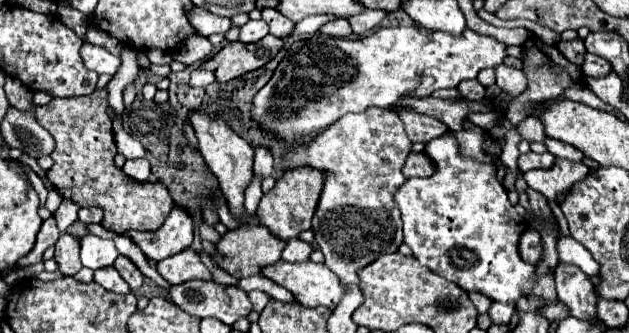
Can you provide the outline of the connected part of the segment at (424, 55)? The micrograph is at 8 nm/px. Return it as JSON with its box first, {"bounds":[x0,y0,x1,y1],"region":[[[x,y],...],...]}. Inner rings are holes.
{"bounds":[253,26,507,140],"region":[[[421,26],[409,28],[379,28],[377,32],[365,36],[363,40],[343,40],[343,38],[329,38],[325,34],[313,34],[307,40],[297,40],[291,44],[283,60],[279,62],[273,78],[261,88],[255,96],[253,116],[259,124],[285,140],[295,140],[299,136],[309,136],[315,132],[325,130],[337,118],[345,116],[347,112],[363,112],[371,106],[379,108],[393,108],[397,98],[405,94],[413,96],[431,96],[439,88],[457,88],[461,80],[475,78],[483,68],[495,68],[503,64],[507,46],[497,42],[491,36],[477,34],[465,28],[463,34],[453,36],[439,30],[427,30]]]}

